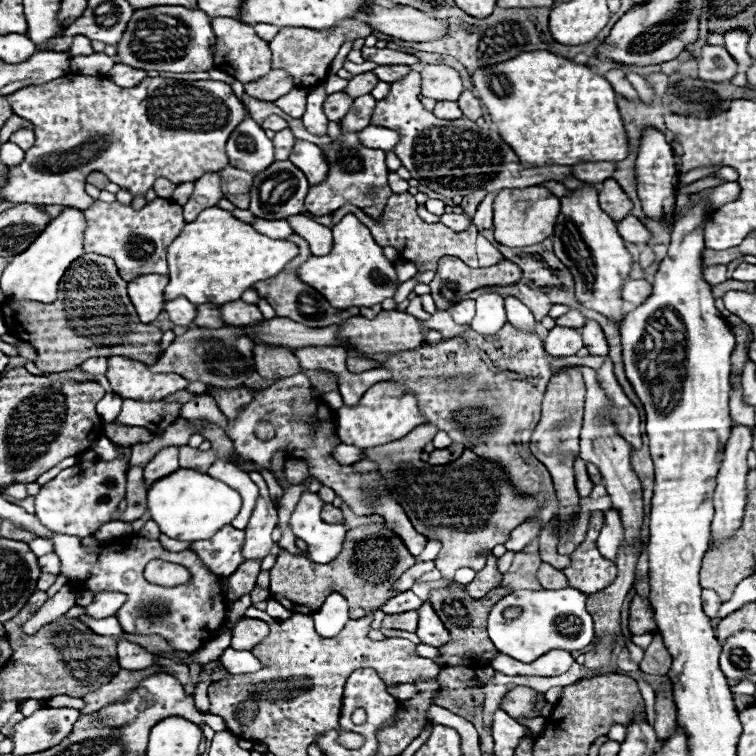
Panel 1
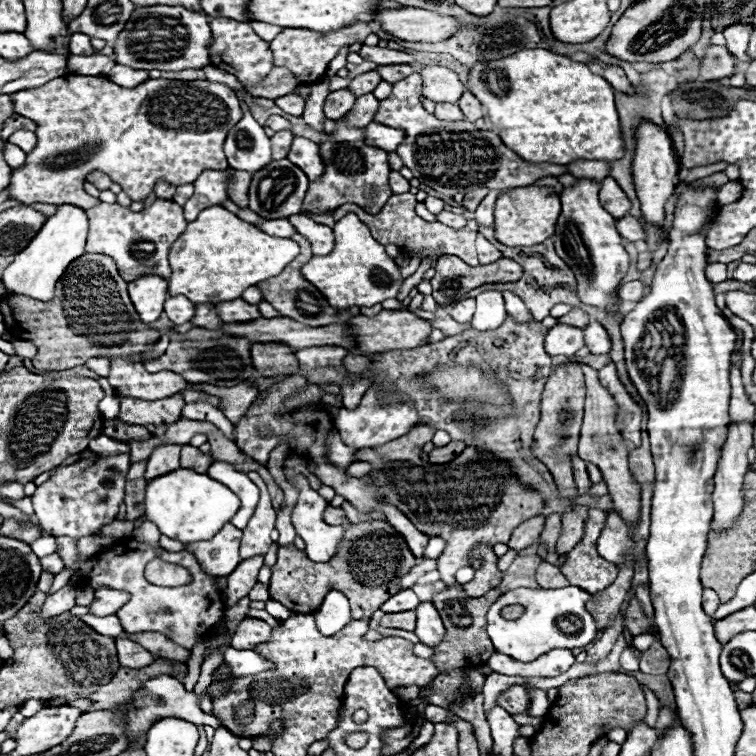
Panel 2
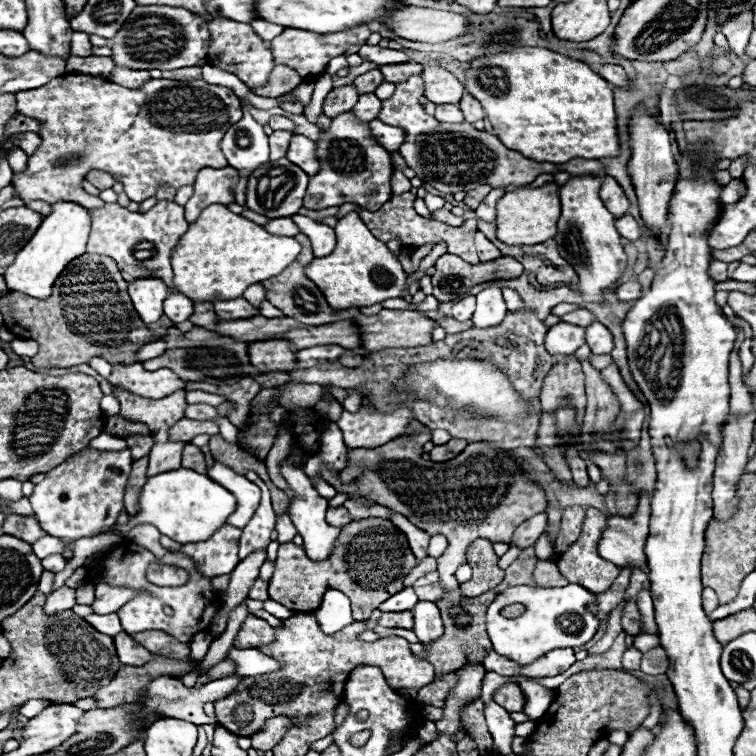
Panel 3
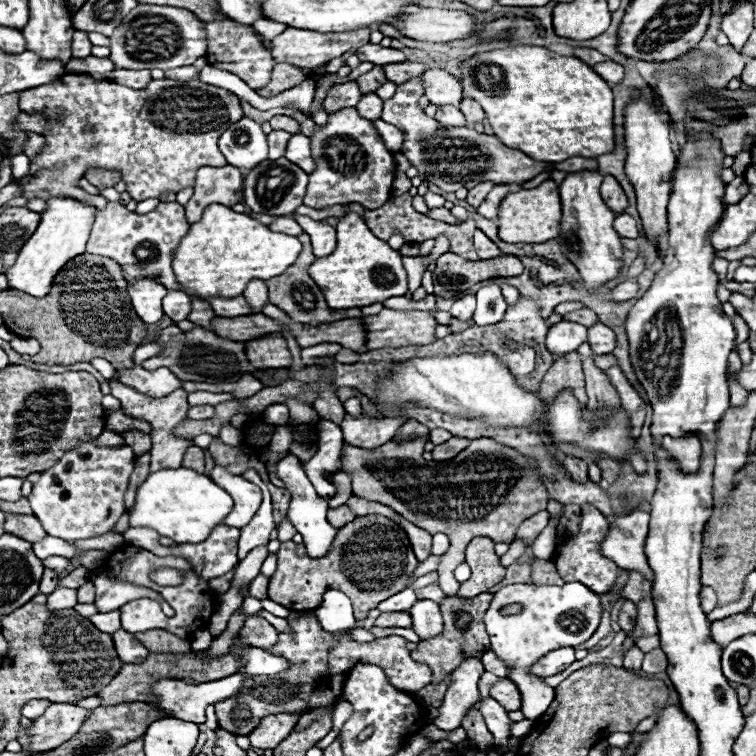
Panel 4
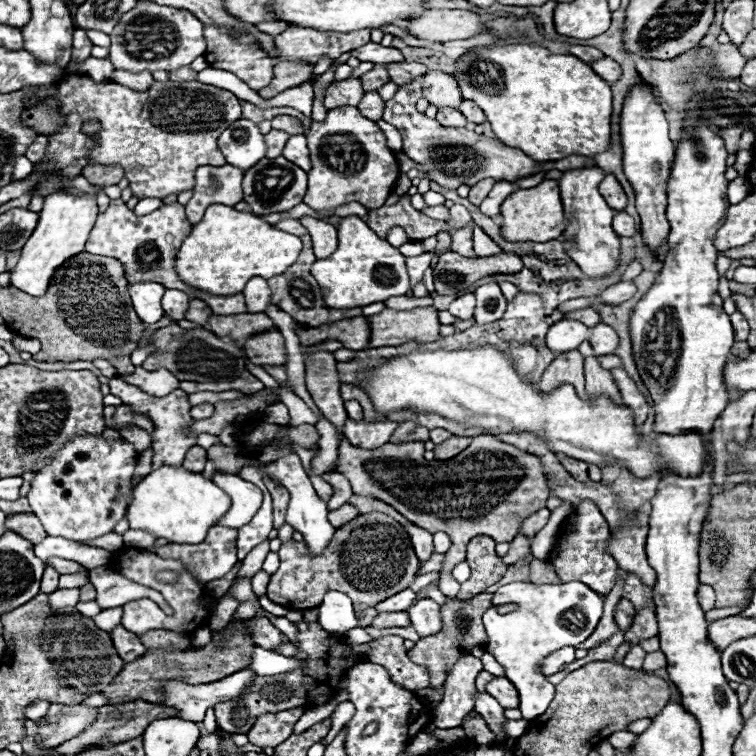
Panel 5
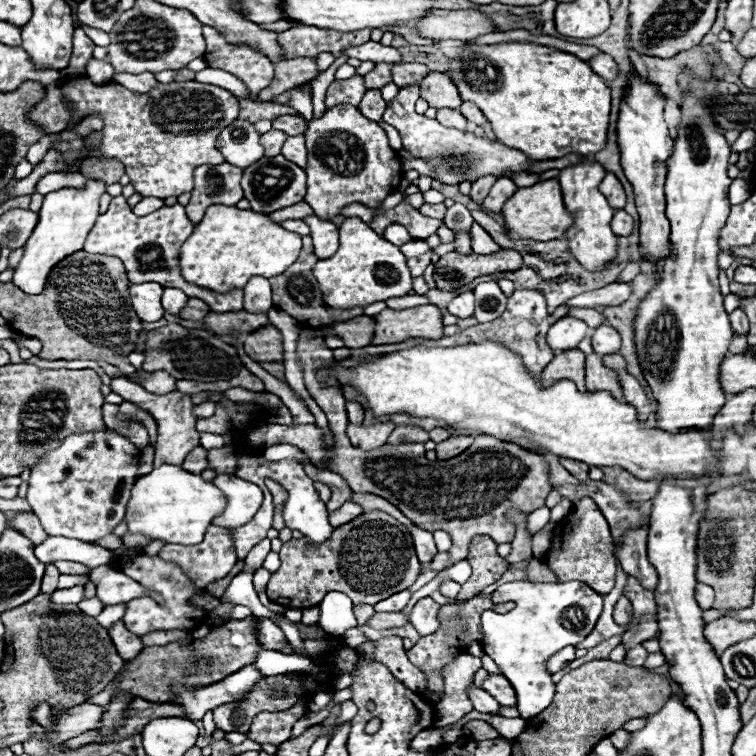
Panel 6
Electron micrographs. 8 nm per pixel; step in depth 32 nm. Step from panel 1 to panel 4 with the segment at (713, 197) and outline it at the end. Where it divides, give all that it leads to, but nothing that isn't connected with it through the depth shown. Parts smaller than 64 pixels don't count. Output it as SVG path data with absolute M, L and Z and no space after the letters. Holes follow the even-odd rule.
M736 176L736 178L726 186L724 198L726 198L728 204L736 204L736 202L740 202L746 194L748 194L748 184L746 184L746 180L744 180L742 176Z

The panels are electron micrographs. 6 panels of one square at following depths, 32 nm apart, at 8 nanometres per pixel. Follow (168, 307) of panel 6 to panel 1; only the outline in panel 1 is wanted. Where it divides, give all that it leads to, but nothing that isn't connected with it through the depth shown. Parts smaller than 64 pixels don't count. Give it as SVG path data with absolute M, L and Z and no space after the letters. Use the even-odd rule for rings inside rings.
M184 296L166 302L166 312L168 312L170 320L172 320L176 326L192 324L192 320L196 318L196 306L194 306L188 298L184 298Z

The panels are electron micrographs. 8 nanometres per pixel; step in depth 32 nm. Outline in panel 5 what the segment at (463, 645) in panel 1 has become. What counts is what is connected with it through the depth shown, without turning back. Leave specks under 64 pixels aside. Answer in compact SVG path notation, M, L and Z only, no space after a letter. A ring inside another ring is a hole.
M478 594L474 596L472 600L448 600L446 604L442 604L442 630L434 636L428 638L428 644L426 648L418 648L414 646L412 650L412 656L410 660L414 664L420 664L420 666L426 666L428 668L428 674L430 674L430 688L434 690L440 690L444 682L444 674L448 668L452 668L456 664L456 658L464 656L464 654L470 654L470 650L474 646L480 646L484 648L486 644L486 634L484 634L484 626L482 626L482 614L492 606L492 594ZM426 650L430 652L430 656L422 656L420 652Z

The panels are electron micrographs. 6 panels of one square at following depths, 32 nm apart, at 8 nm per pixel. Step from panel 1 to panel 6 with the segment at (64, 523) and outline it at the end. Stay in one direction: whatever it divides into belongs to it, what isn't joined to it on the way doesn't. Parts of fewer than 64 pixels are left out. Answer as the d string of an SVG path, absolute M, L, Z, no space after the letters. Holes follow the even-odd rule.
M100 430L100 432L82 432L66 436L64 442L48 450L40 462L30 468L28 480L28 494L26 500L32 506L32 512L40 518L48 536L66 536L84 542L96 542L108 534L124 520L126 502L130 498L130 490L138 476L140 464L140 450L120 432L116 430Z

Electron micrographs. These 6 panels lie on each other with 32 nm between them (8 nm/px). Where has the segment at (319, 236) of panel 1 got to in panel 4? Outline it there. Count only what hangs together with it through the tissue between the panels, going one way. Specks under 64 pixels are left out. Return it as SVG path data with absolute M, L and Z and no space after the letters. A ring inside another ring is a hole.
M296 216L296 222L312 238L316 258L324 258L336 250L336 228L334 226L330 226L326 222L312 220L308 216Z

